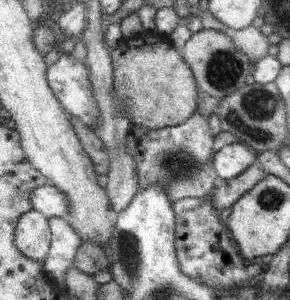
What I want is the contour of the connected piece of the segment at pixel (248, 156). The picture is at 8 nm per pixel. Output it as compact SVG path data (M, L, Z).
M237 143L228 144L218 150L212 166L216 168L216 176L224 181L239 177L248 166L253 166L256 162L257 155L243 143Z

